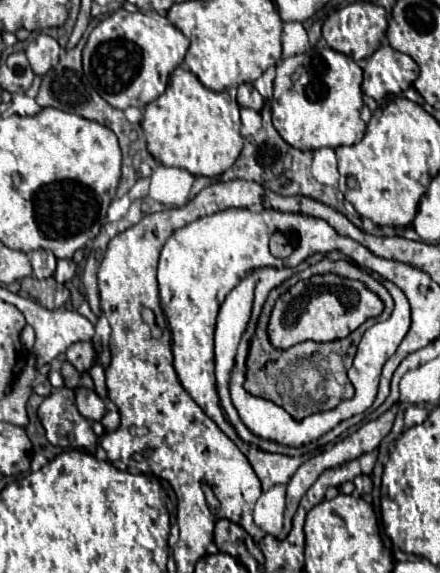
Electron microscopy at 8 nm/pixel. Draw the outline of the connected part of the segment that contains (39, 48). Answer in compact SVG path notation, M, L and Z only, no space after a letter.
M44 33L34 37L26 45L26 57L36 75L46 75L46 71L50 71L58 63L58 53L60 53L58 41Z

